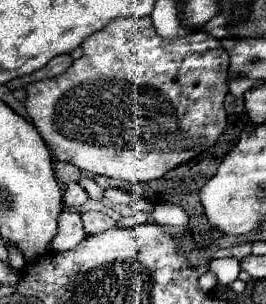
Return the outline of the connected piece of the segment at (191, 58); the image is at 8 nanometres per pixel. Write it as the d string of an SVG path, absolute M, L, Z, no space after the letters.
M143 16L115 18L105 26L105 30L85 38L81 48L83 56L75 60L67 72L51 80L25 86L25 108L37 132L61 162L69 162L91 174L127 182L151 182L159 180L171 168L193 160L203 150L215 146L217 138L227 126L223 102L229 92L229 54L219 40L205 32L163 40L157 36L151 18Z

